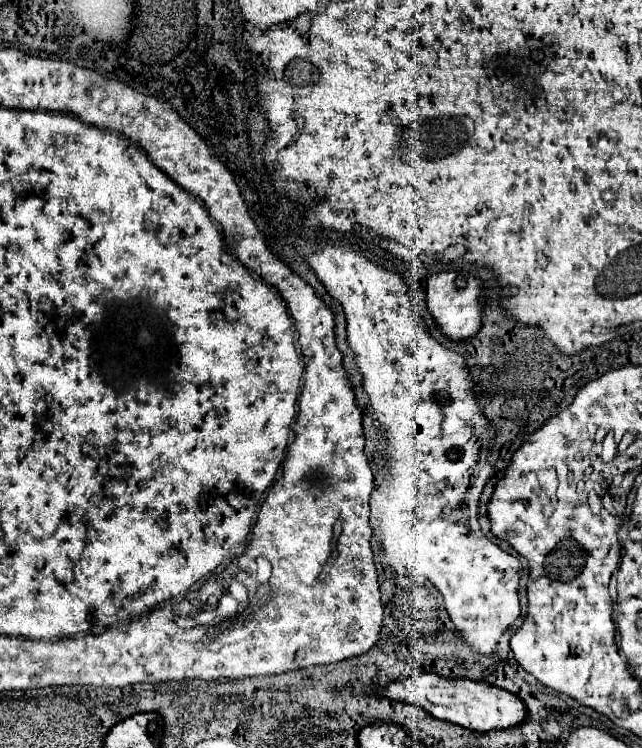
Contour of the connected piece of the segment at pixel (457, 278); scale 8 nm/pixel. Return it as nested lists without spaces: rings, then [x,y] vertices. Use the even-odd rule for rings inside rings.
[[[445,271],[445,273],[437,273],[431,275],[427,279],[427,287],[425,287],[425,303],[429,313],[433,315],[437,327],[453,341],[465,341],[469,337],[473,337],[479,327],[481,327],[481,313],[483,313],[483,299],[481,299],[483,287],[481,281],[471,277],[471,275],[463,275],[463,273],[453,273],[453,271]]]

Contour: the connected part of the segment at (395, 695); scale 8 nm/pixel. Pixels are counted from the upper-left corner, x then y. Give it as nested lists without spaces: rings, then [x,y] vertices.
[[[421,673],[417,677],[393,681],[387,687],[379,689],[379,693],[393,701],[407,701],[407,703],[421,705],[425,711],[429,711],[437,719],[443,719],[473,731],[511,729],[527,721],[527,707],[517,695],[487,683],[471,681],[471,679],[443,679],[433,673]]]

